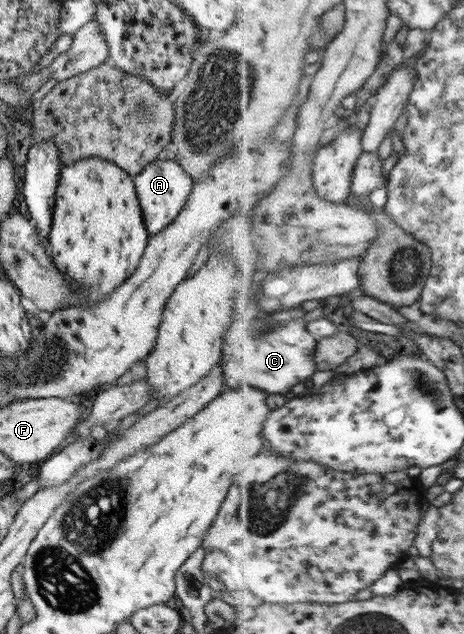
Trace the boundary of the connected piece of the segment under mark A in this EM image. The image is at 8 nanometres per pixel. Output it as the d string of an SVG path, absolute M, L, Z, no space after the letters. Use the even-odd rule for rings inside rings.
M164 158L147 164L132 179L136 198L140 205L139 215L149 235L159 233L175 219L186 202L193 182L176 161L169 161Z

